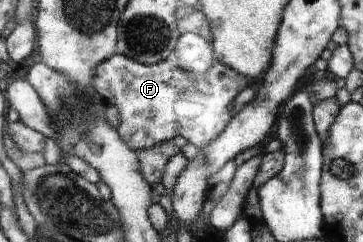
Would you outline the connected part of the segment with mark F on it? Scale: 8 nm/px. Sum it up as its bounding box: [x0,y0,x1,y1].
[92,54,251,150]

